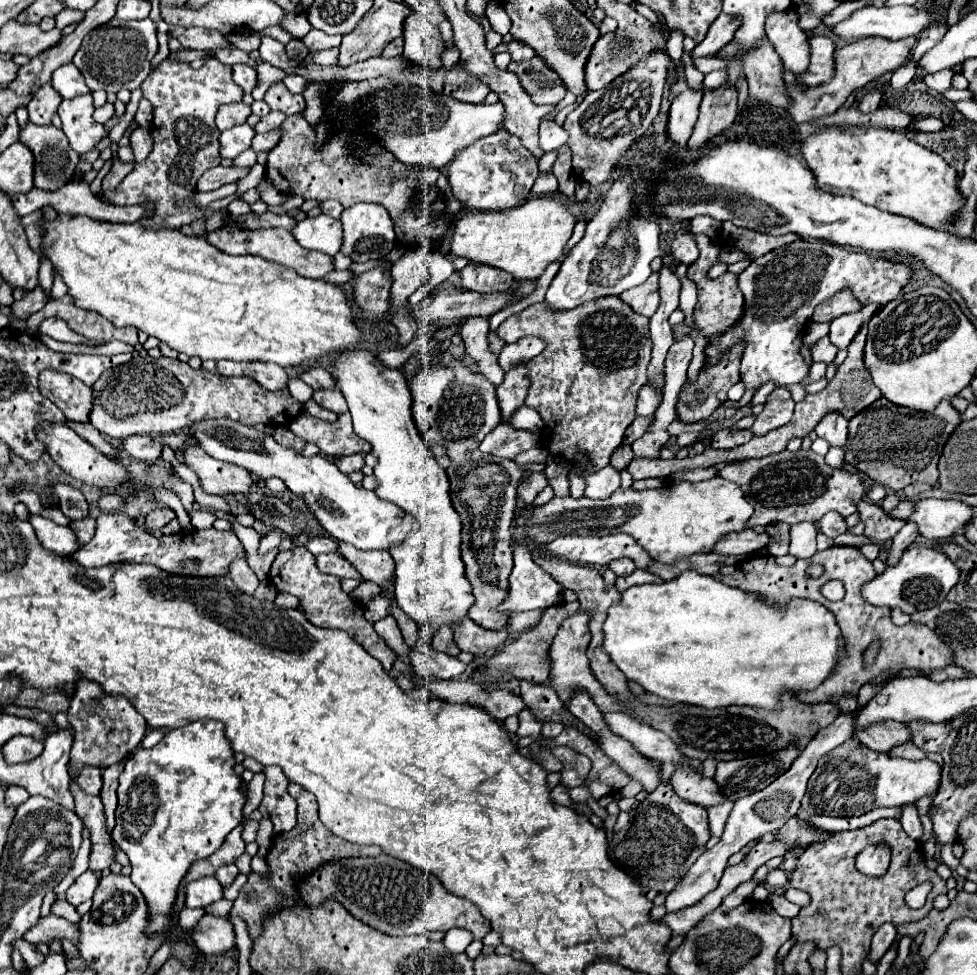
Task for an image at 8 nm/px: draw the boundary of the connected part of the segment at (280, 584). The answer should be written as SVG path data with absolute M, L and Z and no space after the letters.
M296 548L290 552L280 552L270 568L270 582L280 590L280 592L288 592L294 594L300 600L300 606L306 614L306 618L320 628L338 628L348 632L354 640L358 640L364 650L374 656L382 668L386 672L392 670L392 664L396 660L396 652L376 634L374 626L364 618L364 606L356 604L342 588L340 588L340 580L336 580L336 576L328 576L322 574L316 568L314 562L314 554L310 554L304 548Z

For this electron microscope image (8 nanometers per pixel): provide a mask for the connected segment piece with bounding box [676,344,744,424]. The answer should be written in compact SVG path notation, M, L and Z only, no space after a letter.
M738 344L736 348L730 348L728 352L724 352L724 356L716 362L716 364L704 364L702 370L698 372L698 378L694 382L686 382L678 402L676 402L676 416L680 422L684 424L694 424L694 422L702 422L708 416L712 416L712 412L722 406L728 400L728 390L740 380L740 352L742 352L742 344Z

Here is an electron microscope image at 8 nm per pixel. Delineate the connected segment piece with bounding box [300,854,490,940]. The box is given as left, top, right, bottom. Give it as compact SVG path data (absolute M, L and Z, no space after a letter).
M388 854L376 858L354 856L350 860L324 864L324 868L316 868L316 872L300 884L300 900L304 904L318 906L328 898L338 900L352 916L384 934L428 934L458 926L470 930L474 940L482 940L490 932L486 918L470 900L450 894L432 874L426 876L426 872Z

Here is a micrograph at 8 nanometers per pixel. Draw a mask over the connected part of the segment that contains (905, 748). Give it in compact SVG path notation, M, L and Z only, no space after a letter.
M912 742L892 748L890 754L892 754L894 758L908 758L908 760L922 760L922 758L926 758L926 754L924 754L918 746L914 746Z

